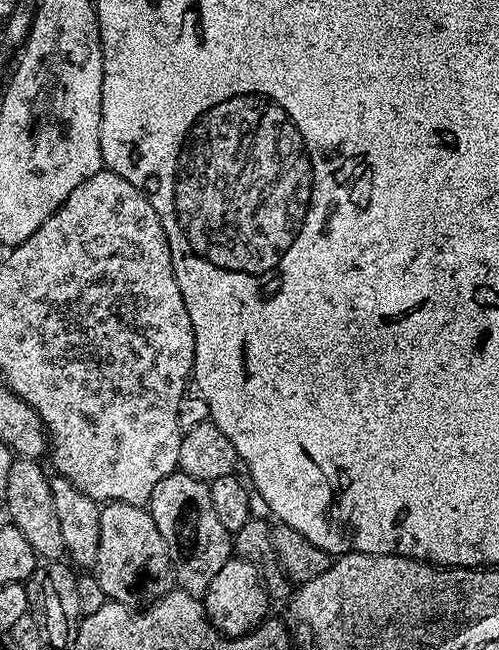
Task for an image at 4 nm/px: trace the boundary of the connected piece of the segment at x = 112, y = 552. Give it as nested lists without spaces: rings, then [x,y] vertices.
[[[115,502],[105,503],[101,507],[100,541],[94,575],[105,597],[125,606],[147,605],[169,591],[168,547],[162,534],[158,534],[158,526],[147,507]]]

